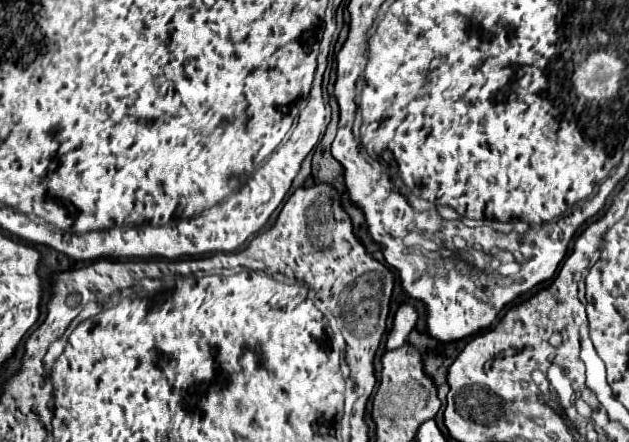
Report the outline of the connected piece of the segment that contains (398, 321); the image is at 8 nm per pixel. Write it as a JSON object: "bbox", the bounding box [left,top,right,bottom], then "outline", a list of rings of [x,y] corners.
{"bbox":[386,305,418,351],"outline":[[[402,305],[396,315],[394,315],[394,321],[392,321],[392,329],[388,333],[388,339],[386,339],[386,351],[390,349],[396,349],[400,345],[406,343],[406,337],[408,333],[414,329],[418,321],[418,313],[412,305]]]}

